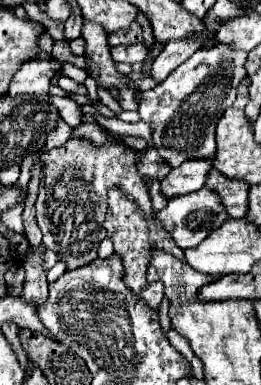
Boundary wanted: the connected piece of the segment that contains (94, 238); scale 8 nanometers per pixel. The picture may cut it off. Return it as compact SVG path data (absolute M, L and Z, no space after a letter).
M70 139L62 147L54 147L42 155L42 183L36 201L36 219L44 235L44 245L60 255L62 261L68 263L68 269L76 269L80 265L88 265L98 257L98 245L106 237L106 229L102 227L106 215L106 193L114 185L118 185L124 193L130 193L136 203L142 207L146 217L152 217L152 197L148 193L148 181L138 173L138 157L126 145L102 145L96 147L92 141L84 139Z

